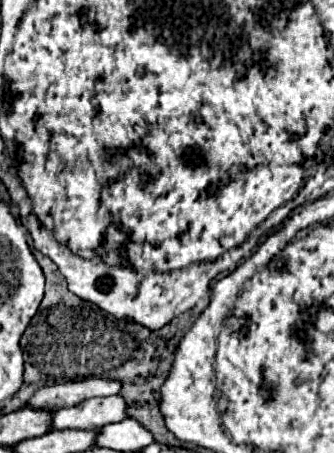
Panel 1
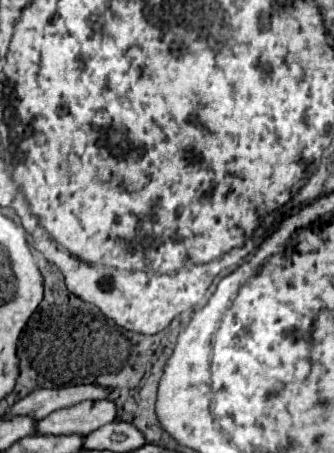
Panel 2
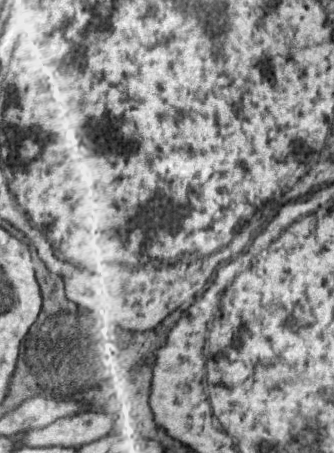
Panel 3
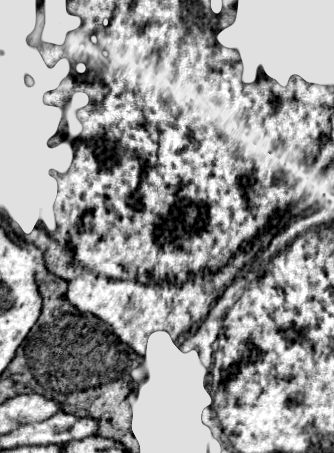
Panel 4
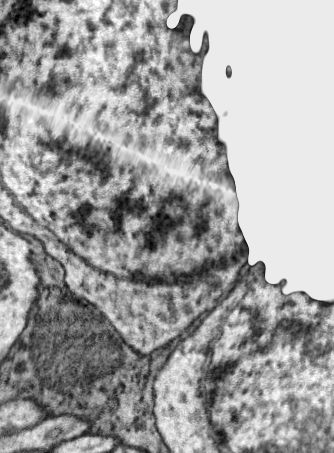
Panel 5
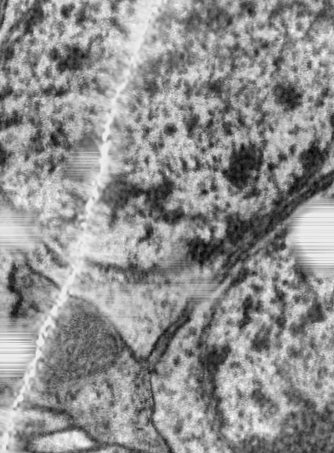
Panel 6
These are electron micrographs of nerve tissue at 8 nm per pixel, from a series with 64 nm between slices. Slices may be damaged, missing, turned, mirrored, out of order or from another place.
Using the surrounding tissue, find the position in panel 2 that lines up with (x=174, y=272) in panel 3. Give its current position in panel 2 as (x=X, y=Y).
(x=176, y=281)

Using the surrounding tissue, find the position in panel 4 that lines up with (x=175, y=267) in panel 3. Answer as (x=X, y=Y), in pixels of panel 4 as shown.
(x=185, y=285)

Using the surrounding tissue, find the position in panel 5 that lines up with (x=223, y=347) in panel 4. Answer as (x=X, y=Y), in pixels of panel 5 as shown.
(x=223, y=345)

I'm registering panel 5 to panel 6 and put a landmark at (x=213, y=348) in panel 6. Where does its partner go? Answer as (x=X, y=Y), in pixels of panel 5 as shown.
(x=214, y=362)

